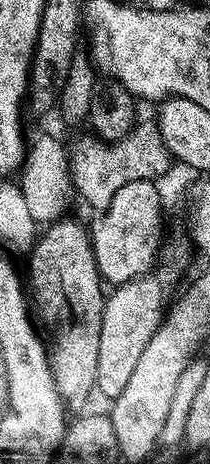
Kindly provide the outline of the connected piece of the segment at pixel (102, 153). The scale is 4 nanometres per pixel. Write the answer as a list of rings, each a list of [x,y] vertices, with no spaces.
[[[139,122],[135,125],[124,138],[114,142],[106,142],[99,139],[93,133],[82,135],[74,144],[69,144],[69,171],[70,182],[76,195],[83,199],[90,207],[95,207],[95,212],[101,213],[105,211],[108,205],[112,205],[112,197],[116,197],[116,189],[121,189],[123,185],[128,185],[128,181],[140,181],[141,179],[149,179],[151,181],[161,180],[161,175],[169,169],[172,164],[172,156],[168,148],[164,145],[164,141],[158,132],[157,122],[150,123]]]

